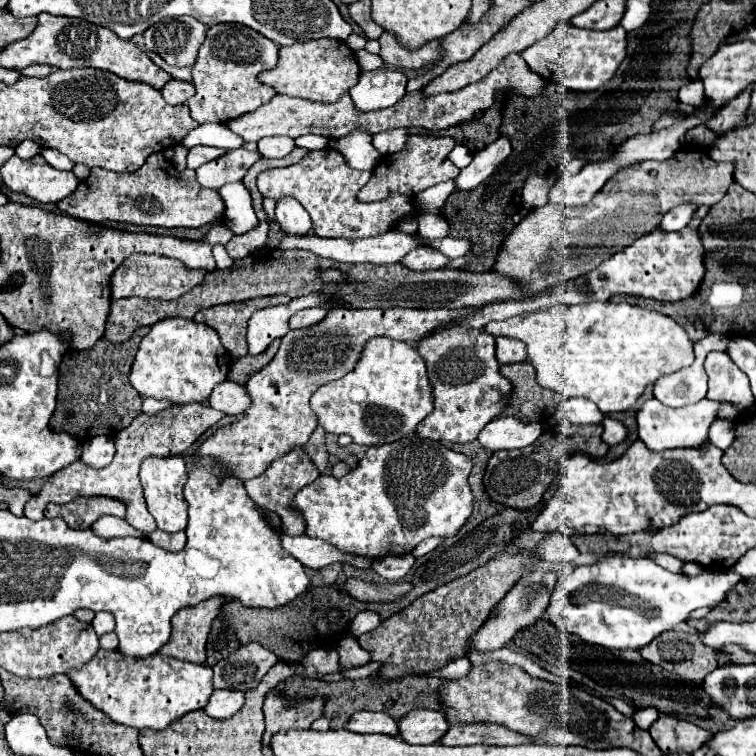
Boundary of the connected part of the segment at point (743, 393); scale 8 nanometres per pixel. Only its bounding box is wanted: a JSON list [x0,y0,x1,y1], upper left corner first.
[704,353,754,407]

